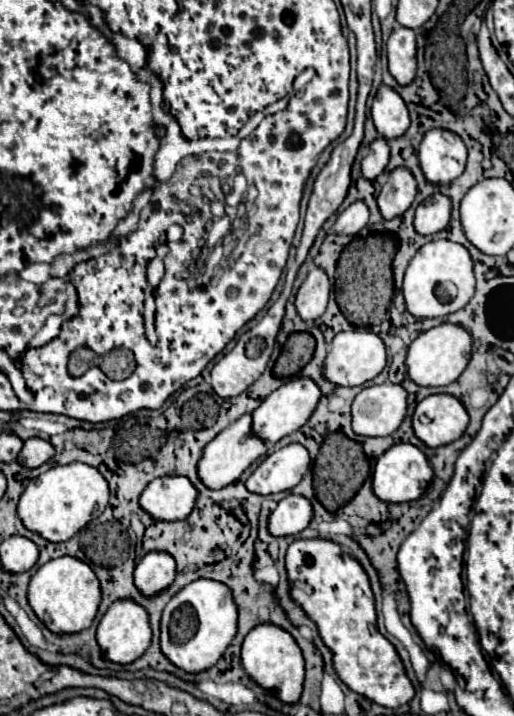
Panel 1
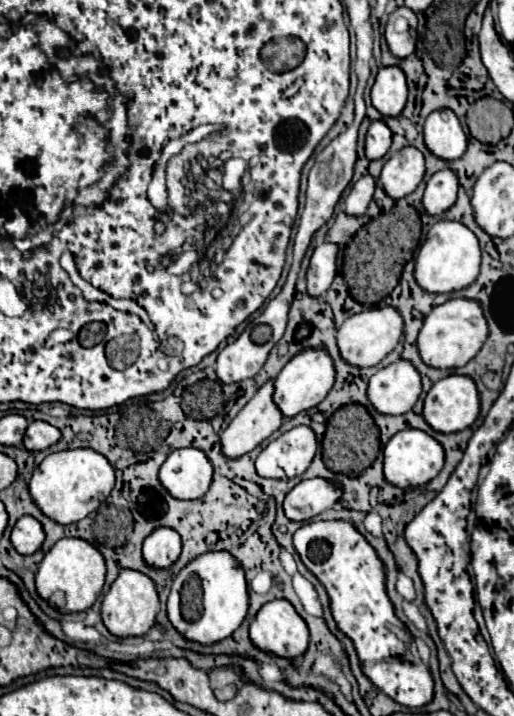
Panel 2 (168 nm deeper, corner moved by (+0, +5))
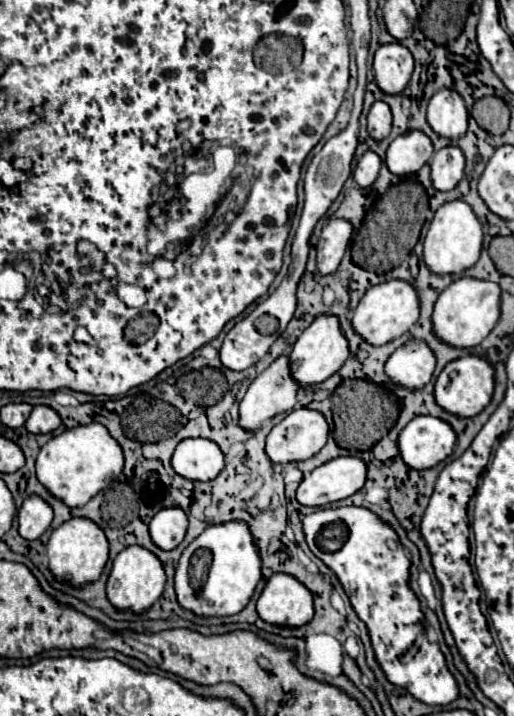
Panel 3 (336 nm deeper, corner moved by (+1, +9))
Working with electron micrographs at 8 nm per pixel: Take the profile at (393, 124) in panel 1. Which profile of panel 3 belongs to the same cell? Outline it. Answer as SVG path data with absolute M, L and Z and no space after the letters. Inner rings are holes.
M399 42L385 44L375 52L373 72L381 92L397 96L405 90L413 74L413 56Z

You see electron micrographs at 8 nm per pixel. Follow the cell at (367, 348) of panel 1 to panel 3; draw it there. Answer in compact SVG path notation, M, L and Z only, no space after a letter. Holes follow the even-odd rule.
M391 280L367 290L357 308L351 312L351 326L357 332L357 336L361 336L367 344L383 346L405 334L417 322L417 318L419 318L417 290L403 280Z

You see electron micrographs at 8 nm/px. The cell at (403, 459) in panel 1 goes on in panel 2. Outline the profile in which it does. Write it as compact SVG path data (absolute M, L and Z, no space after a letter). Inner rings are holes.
M408 428L398 432L396 436L390 438L390 442L384 448L384 474L386 480L390 480L390 484L398 486L398 488L418 488L424 486L426 482L430 482L432 478L438 476L438 472L444 466L444 448L442 444L432 438L430 434L416 430L416 428Z

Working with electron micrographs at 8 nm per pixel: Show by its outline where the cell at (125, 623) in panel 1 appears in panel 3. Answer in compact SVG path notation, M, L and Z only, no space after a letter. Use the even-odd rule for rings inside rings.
M127 546L113 562L107 580L107 598L119 612L143 614L161 598L163 586L165 586L165 570L159 558L141 546Z

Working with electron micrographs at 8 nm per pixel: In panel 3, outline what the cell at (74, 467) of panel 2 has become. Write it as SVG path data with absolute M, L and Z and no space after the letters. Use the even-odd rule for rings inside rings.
M101 424L77 426L51 438L41 448L35 468L37 468L37 480L55 498L59 498L69 508L81 508L121 474L123 452L119 444L109 436L105 426Z

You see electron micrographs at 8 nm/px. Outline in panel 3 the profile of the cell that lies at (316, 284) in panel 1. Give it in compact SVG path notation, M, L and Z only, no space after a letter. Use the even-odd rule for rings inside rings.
M331 218L329 224L323 228L317 246L317 272L321 272L321 276L333 274L337 270L349 246L351 234L353 234L351 224L339 218Z

